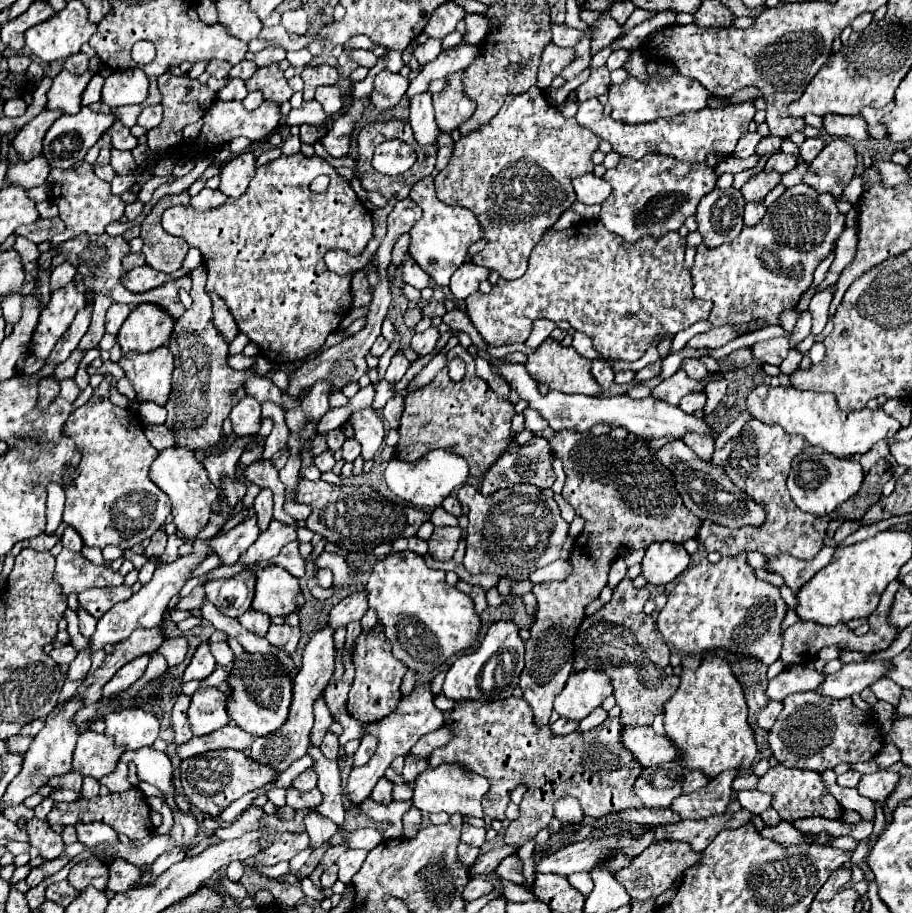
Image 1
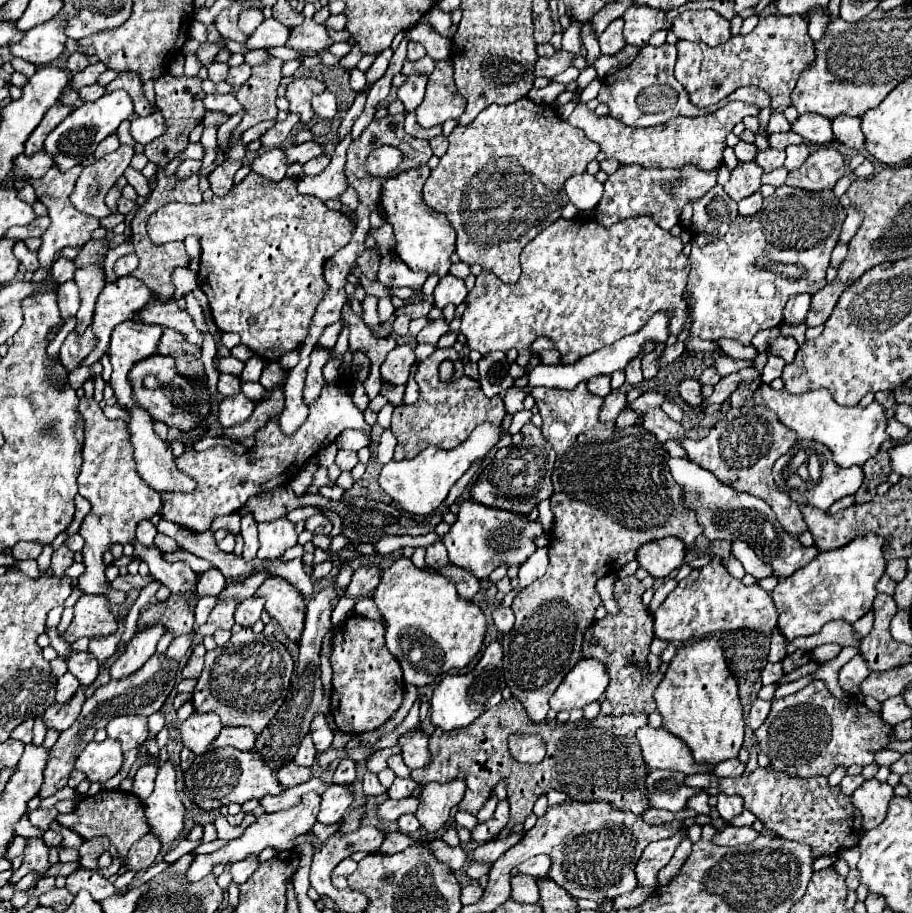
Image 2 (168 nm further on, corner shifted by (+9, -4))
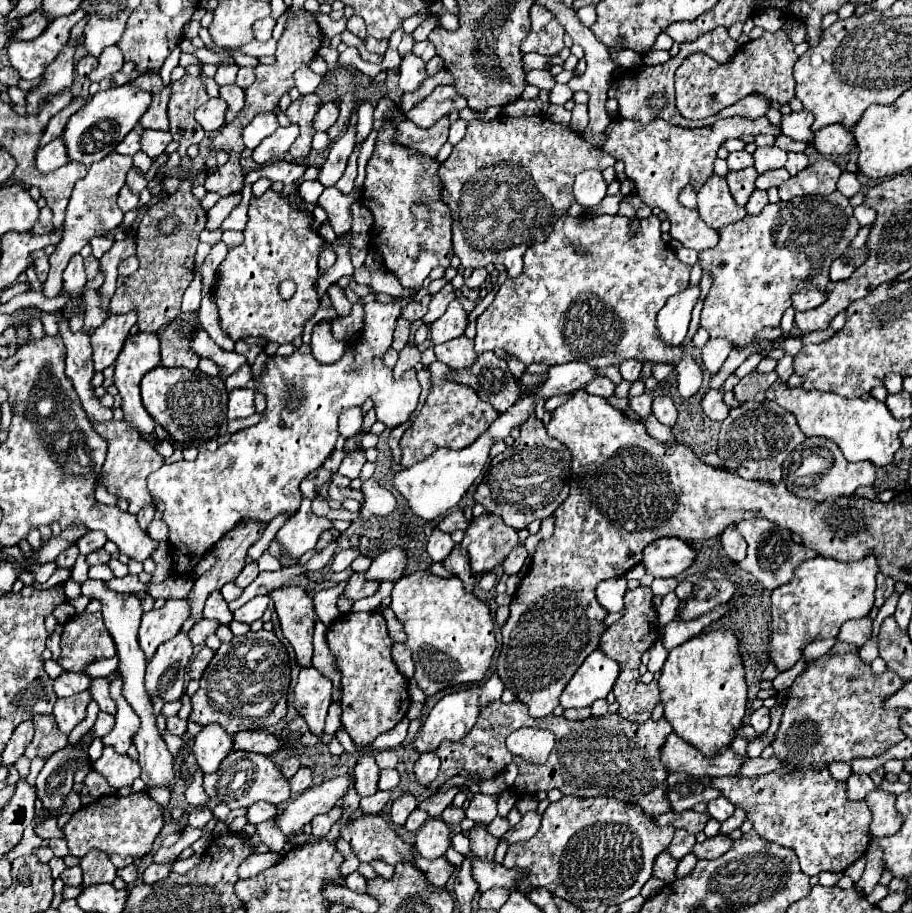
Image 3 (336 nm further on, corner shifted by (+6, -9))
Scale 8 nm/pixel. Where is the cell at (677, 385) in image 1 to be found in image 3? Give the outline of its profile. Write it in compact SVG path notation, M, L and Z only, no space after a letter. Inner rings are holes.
M707 391L705 397L701 399L701 409L709 419L715 419L715 421L723 421L729 413L729 407L723 403L721 391Z

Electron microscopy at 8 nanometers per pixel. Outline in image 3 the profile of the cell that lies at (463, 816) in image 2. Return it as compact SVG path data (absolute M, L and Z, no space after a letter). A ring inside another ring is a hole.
M475 793L467 811L465 811L465 817L475 821L475 823L491 823L495 817L497 817L497 795L483 795L483 793Z

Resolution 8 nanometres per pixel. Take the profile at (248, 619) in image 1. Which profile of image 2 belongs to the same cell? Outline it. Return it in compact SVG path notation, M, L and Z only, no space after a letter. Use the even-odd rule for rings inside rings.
M252 596L252 598L248 598L248 600L238 604L234 618L236 618L236 622L240 626L246 628L246 626L252 626L256 620L260 620L260 612L262 610L264 610L264 598Z

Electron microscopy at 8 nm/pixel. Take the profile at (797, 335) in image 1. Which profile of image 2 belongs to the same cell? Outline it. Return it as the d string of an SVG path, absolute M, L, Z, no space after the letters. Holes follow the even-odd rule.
M810 294L790 296L790 300L784 306L784 322L788 322L788 324L804 322L808 308L810 308Z

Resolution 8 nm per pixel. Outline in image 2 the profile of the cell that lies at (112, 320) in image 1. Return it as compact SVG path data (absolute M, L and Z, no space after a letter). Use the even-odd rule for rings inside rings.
M90 326L80 336L76 332L70 332L60 348L60 362L66 366L68 372L76 370L80 362L92 352L94 344L98 344L98 340L94 340L94 332Z

